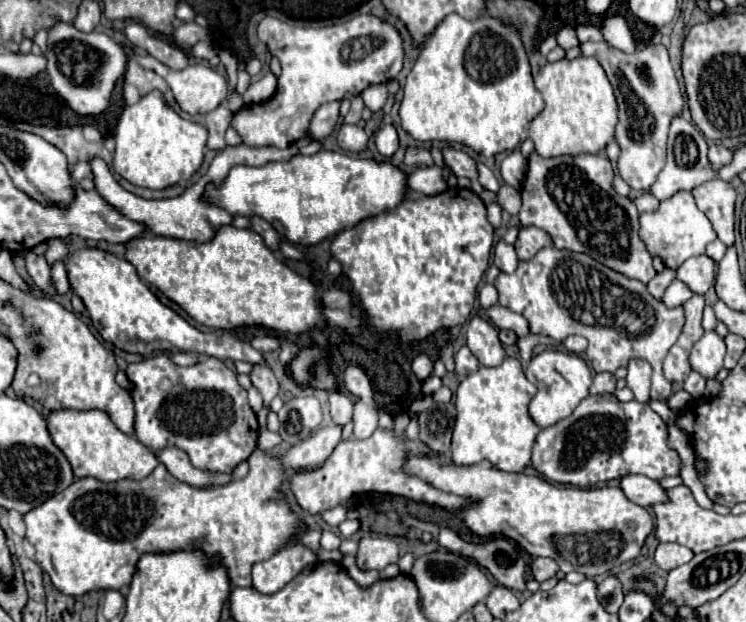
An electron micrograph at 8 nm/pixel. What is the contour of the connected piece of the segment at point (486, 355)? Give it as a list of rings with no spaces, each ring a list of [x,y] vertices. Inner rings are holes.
[[[476,316],[468,324],[468,348],[478,358],[480,366],[500,366],[508,354],[498,340],[496,328],[482,316]]]

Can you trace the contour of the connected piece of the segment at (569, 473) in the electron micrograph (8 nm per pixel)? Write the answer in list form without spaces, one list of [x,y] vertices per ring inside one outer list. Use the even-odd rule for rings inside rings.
[[[612,394],[588,396],[576,406],[570,418],[538,434],[532,450],[532,466],[548,480],[580,488],[626,474],[642,474],[660,480],[662,476],[676,476],[680,470],[678,454],[668,448],[666,436],[664,420],[648,404],[638,400],[620,402]]]

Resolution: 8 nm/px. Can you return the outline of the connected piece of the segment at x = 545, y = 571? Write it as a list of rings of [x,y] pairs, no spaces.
[[[534,558],[532,560],[532,576],[538,580],[538,582],[544,582],[552,576],[556,576],[558,572],[558,564],[552,560],[552,558]]]

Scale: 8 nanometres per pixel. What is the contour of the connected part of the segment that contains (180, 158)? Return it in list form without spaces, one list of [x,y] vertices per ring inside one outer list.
[[[154,90],[140,98],[138,104],[124,108],[116,126],[114,170],[136,186],[164,190],[180,180],[190,180],[202,166],[206,138],[208,132],[204,126],[180,118],[172,108],[168,108],[162,92]]]

